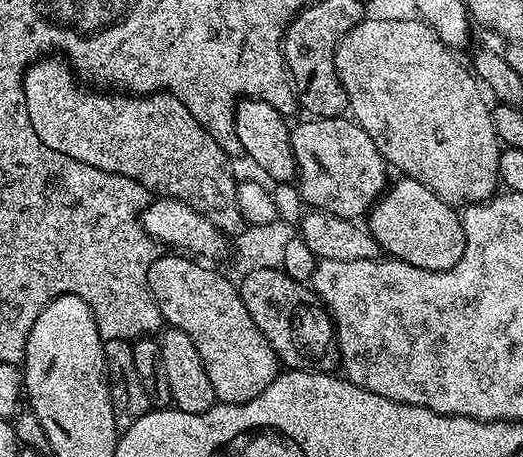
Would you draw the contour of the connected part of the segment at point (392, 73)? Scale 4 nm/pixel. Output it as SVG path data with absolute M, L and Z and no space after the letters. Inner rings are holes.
M412 16L372 17L347 31L335 51L335 71L349 100L352 120L371 135L394 170L402 169L404 176L422 181L448 205L464 207L488 201L499 189L497 168L502 146L495 135L490 106L481 98L483 89L477 77L453 58L454 50L444 45L424 21Z

